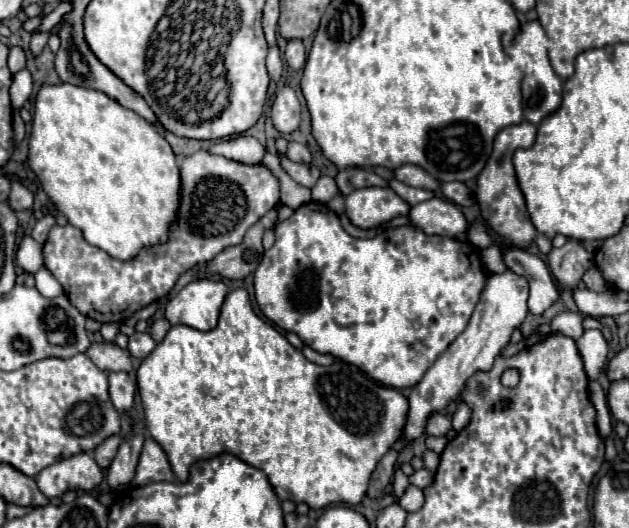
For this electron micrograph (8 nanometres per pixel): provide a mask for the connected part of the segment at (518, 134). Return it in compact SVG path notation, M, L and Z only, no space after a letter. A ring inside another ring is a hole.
M528 121L502 129L496 135L494 151L492 151L486 167L482 169L482 173L476 179L476 201L480 205L482 217L492 227L492 231L500 237L500 247L504 247L504 249L506 247L508 249L528 249L530 243L538 235L536 227L532 225L530 215L526 211L526 201L524 201L524 195L518 187L516 171L514 171L514 165L512 165L514 151L532 147L534 139L536 139L536 125L528 123Z

